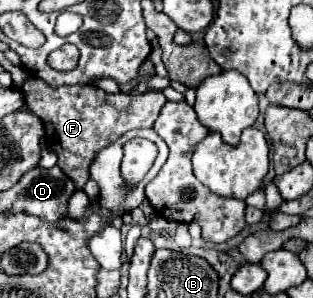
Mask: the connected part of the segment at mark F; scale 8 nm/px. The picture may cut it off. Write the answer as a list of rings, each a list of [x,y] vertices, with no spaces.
[[[28,78],[22,84],[22,94],[24,94],[24,102],[28,104],[28,108],[44,122],[44,126],[46,126],[46,144],[48,144],[50,150],[56,152],[58,166],[64,170],[64,174],[68,174],[68,178],[72,178],[76,188],[84,188],[84,184],[90,180],[90,172],[88,172],[90,164],[98,156],[98,152],[102,148],[106,148],[108,144],[118,140],[128,130],[152,128],[152,124],[156,122],[164,102],[166,102],[162,92],[148,92],[144,96],[132,98],[132,96],[128,96],[124,92],[108,94],[108,92],[104,92],[100,88],[94,88],[94,86],[60,86],[60,88],[52,88],[48,84],[44,84],[40,78]]]

